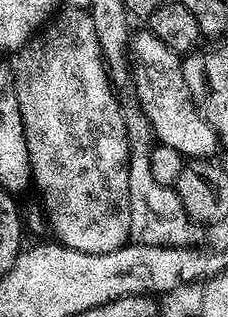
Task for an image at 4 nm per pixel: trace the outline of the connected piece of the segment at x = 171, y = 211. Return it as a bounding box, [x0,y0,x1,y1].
[122,101,206,246]

